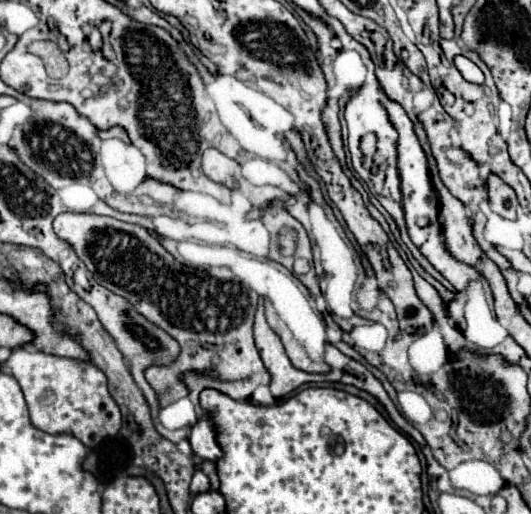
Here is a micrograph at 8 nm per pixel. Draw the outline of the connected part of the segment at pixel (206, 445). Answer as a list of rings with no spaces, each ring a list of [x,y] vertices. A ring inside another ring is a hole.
[[[200,419],[188,437],[192,451],[196,457],[200,459],[210,459],[210,461],[218,461],[220,455],[224,453],[222,447],[218,445],[218,437],[216,437],[216,427],[212,421],[208,419]]]

